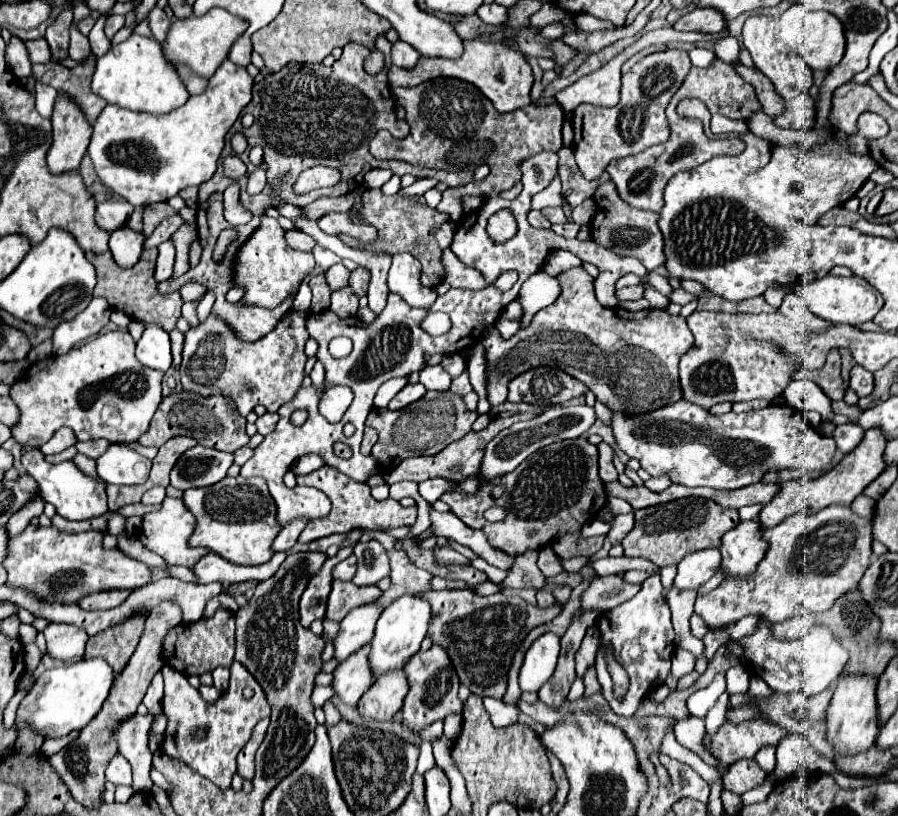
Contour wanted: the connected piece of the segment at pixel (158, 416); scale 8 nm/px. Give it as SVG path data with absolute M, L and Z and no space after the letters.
M170 392L162 398L162 404L158 406L158 412L154 414L150 428L146 434L140 436L142 446L156 446L160 448L174 436L190 436L196 438L198 444L210 446L222 452L236 452L238 448L248 444L246 434L246 418L238 414L232 400L226 400L226 396L198 396L194 392Z

